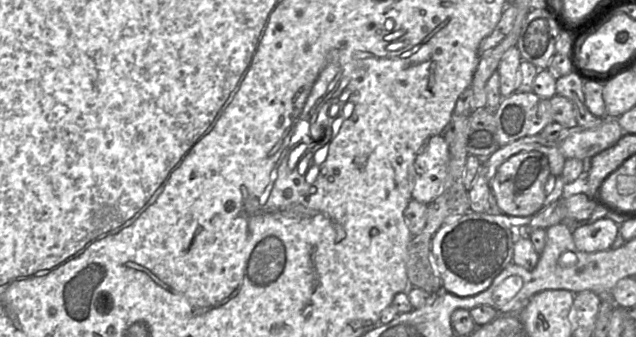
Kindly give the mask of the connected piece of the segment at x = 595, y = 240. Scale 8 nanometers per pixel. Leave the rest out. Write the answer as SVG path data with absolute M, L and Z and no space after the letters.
M599 219L575 227L572 237L578 250L588 253L610 249L615 241L619 225L611 219Z

